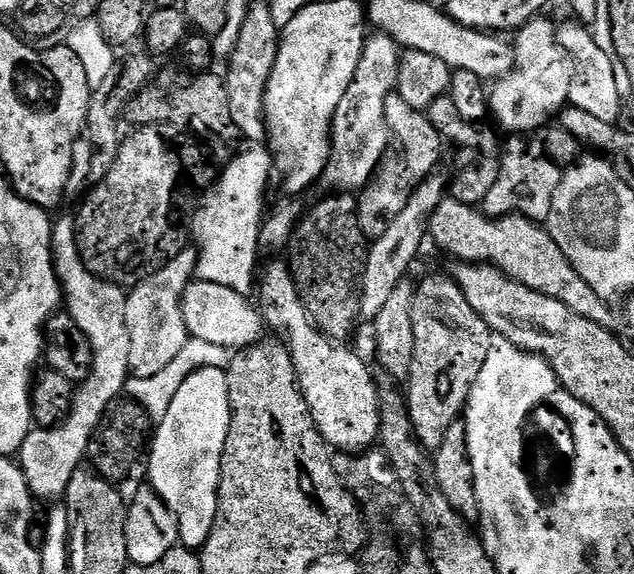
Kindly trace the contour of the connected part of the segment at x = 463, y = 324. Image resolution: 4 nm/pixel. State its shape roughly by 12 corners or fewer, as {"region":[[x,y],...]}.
{"region":[[450,274],[417,283],[405,398],[433,453],[493,332]]}

